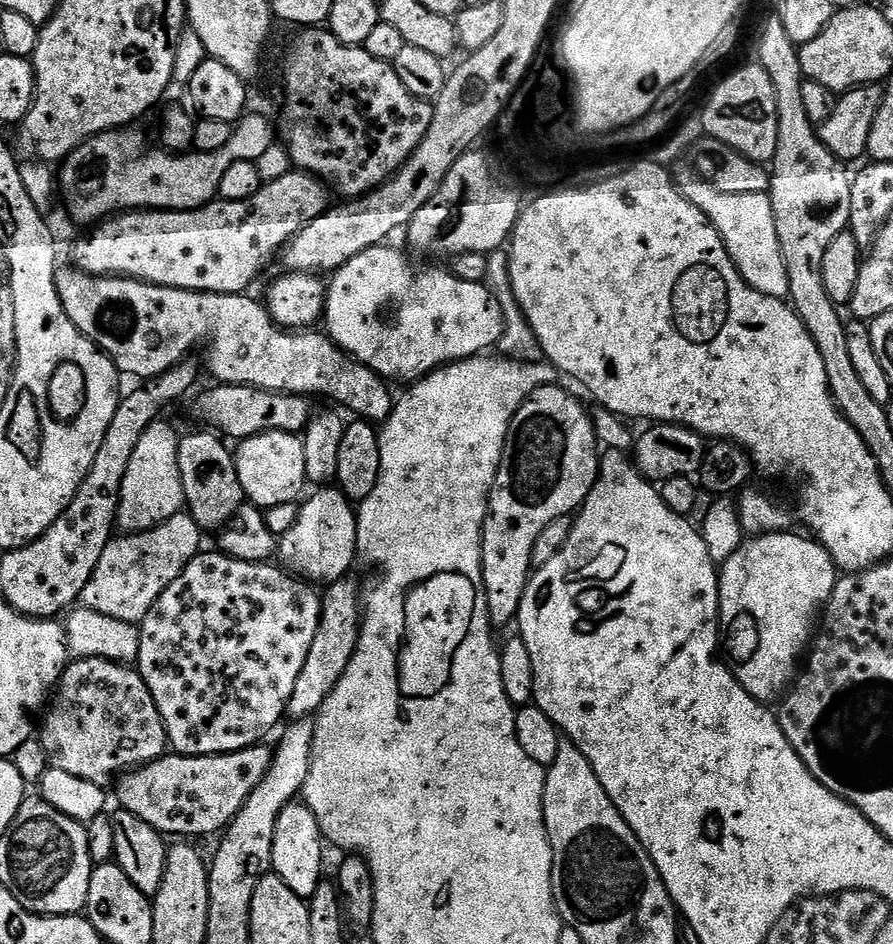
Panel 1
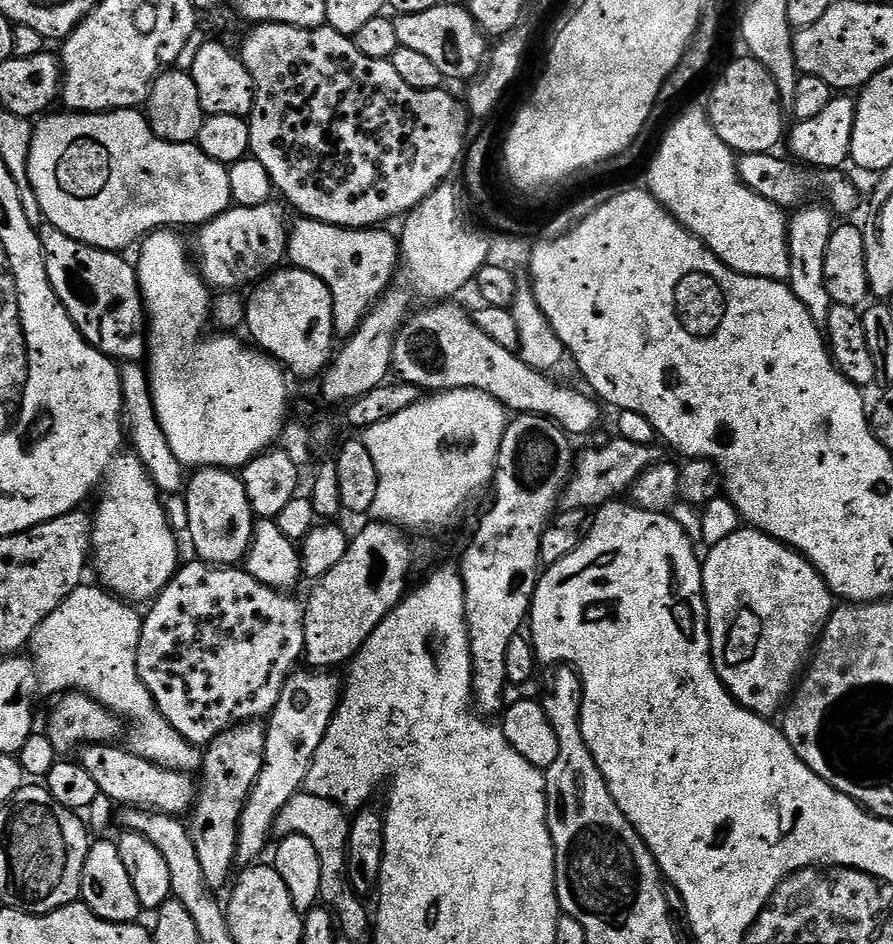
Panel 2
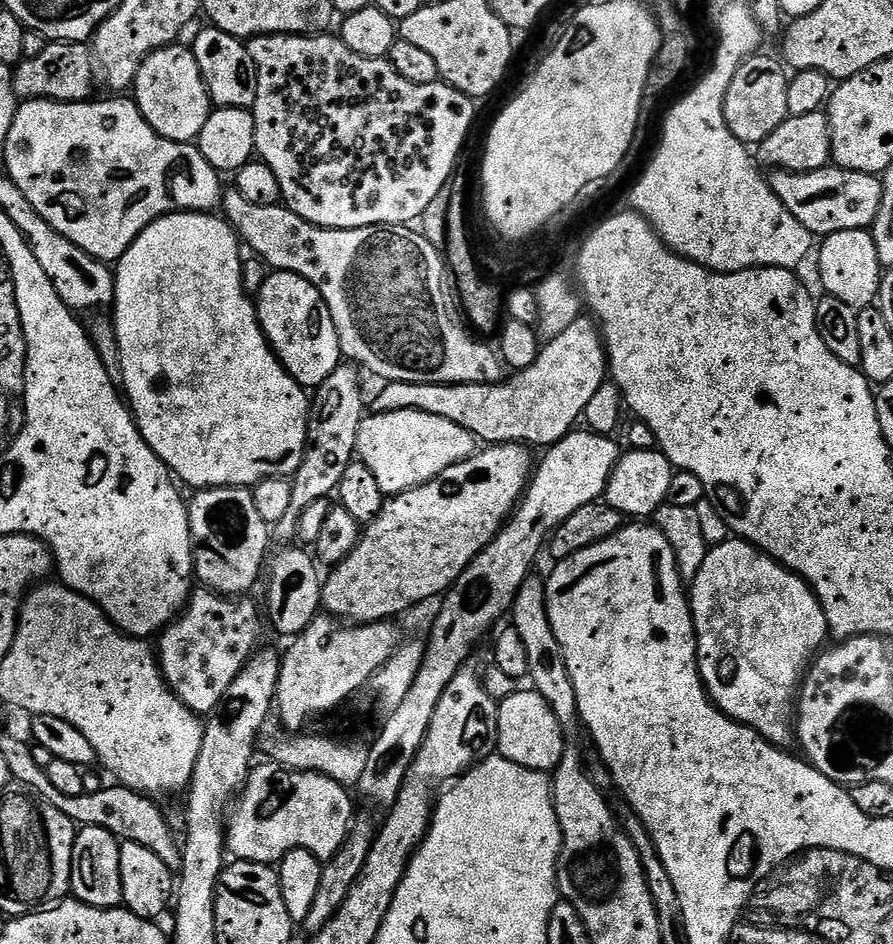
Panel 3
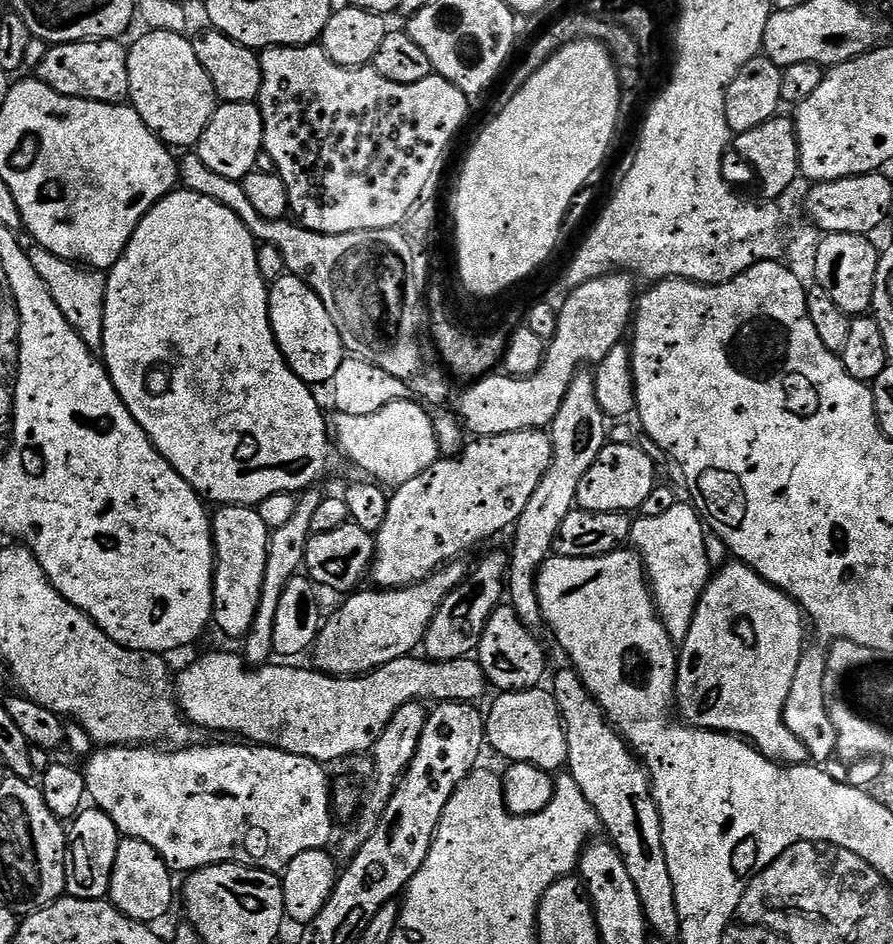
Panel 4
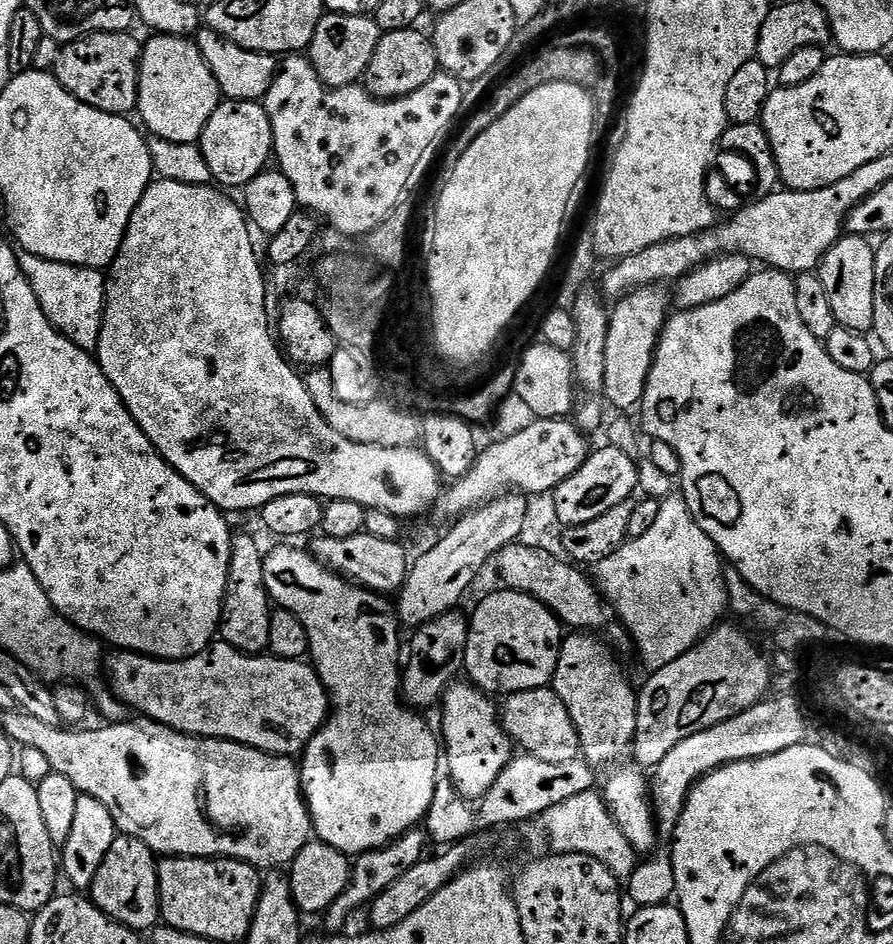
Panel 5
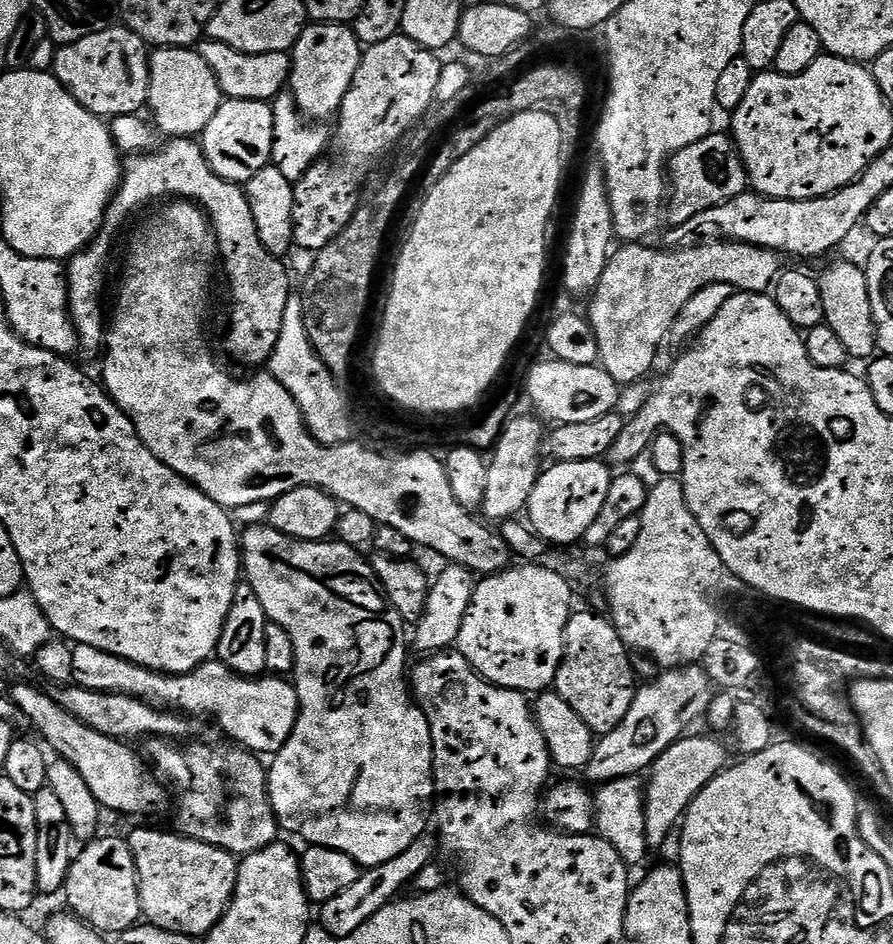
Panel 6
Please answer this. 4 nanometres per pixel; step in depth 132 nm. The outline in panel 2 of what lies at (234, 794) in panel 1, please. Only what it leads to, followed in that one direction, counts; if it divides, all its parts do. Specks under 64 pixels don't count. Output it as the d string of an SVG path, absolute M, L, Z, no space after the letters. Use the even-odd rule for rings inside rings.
M85 744L79 749L78 762L98 782L100 794L112 800L113 805L140 808L161 816L184 818L196 803L198 784L187 776L187 771L159 768L146 758L135 756L127 747L109 744Z

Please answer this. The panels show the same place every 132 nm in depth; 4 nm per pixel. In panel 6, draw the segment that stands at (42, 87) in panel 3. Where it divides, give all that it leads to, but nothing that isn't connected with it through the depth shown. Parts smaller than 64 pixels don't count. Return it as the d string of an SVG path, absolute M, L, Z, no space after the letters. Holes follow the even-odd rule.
M113 26L57 47L54 75L75 100L95 116L140 114L145 111L150 90L149 59L149 45L139 34L126 26Z

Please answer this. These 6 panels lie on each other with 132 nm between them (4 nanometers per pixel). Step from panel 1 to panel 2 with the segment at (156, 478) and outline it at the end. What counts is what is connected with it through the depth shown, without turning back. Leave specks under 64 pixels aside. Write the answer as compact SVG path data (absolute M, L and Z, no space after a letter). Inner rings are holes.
M126 360L119 365L120 393L124 395L123 415L126 417L126 432L130 437L131 451L144 463L152 483L161 493L176 492L185 487L186 469L174 458L174 450L170 450L170 442L166 442L166 434L162 434L162 426L158 422L158 414L152 401L152 387L148 385L148 373L143 363Z

